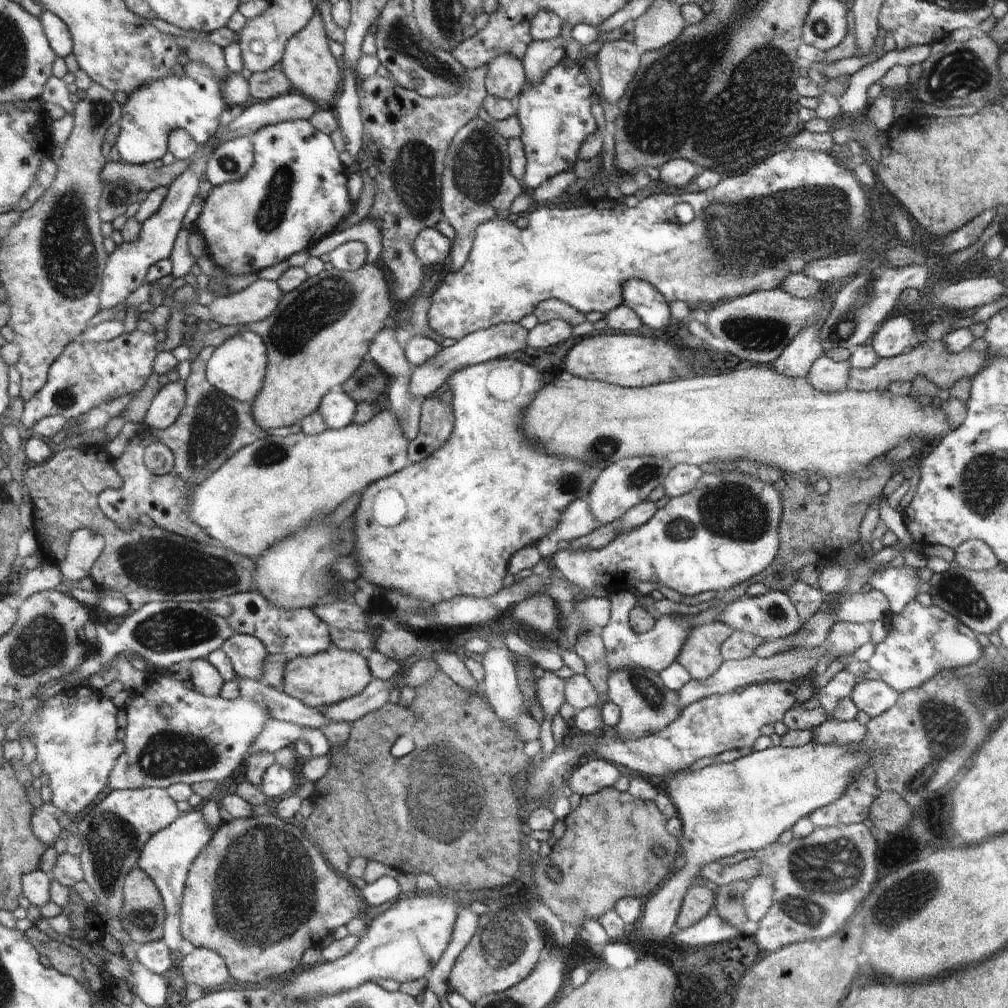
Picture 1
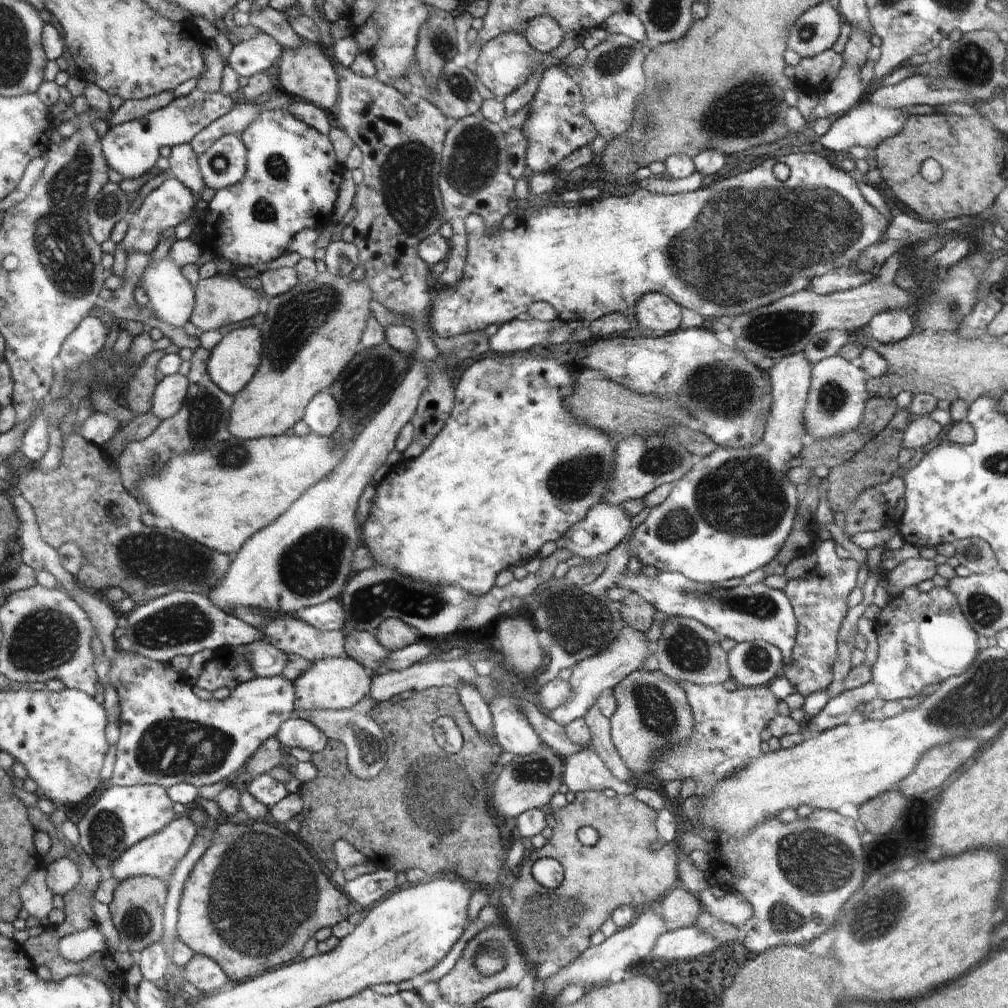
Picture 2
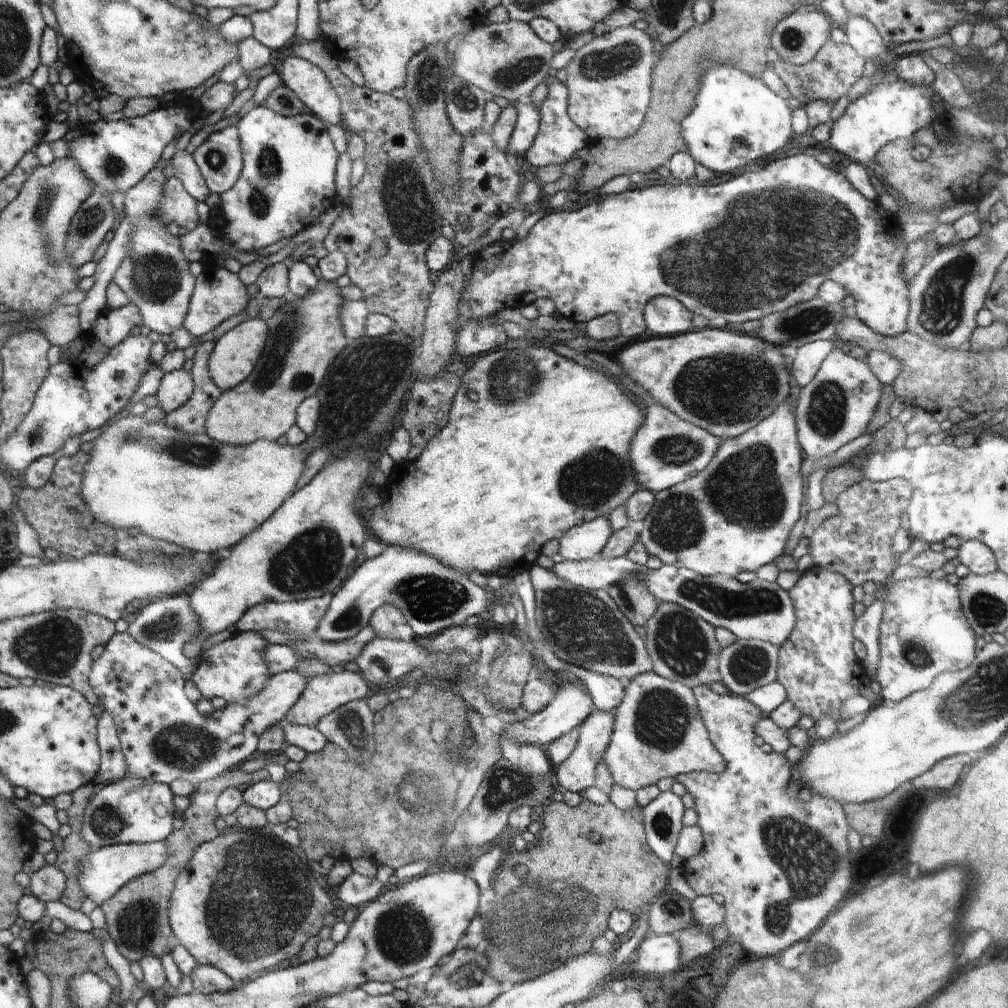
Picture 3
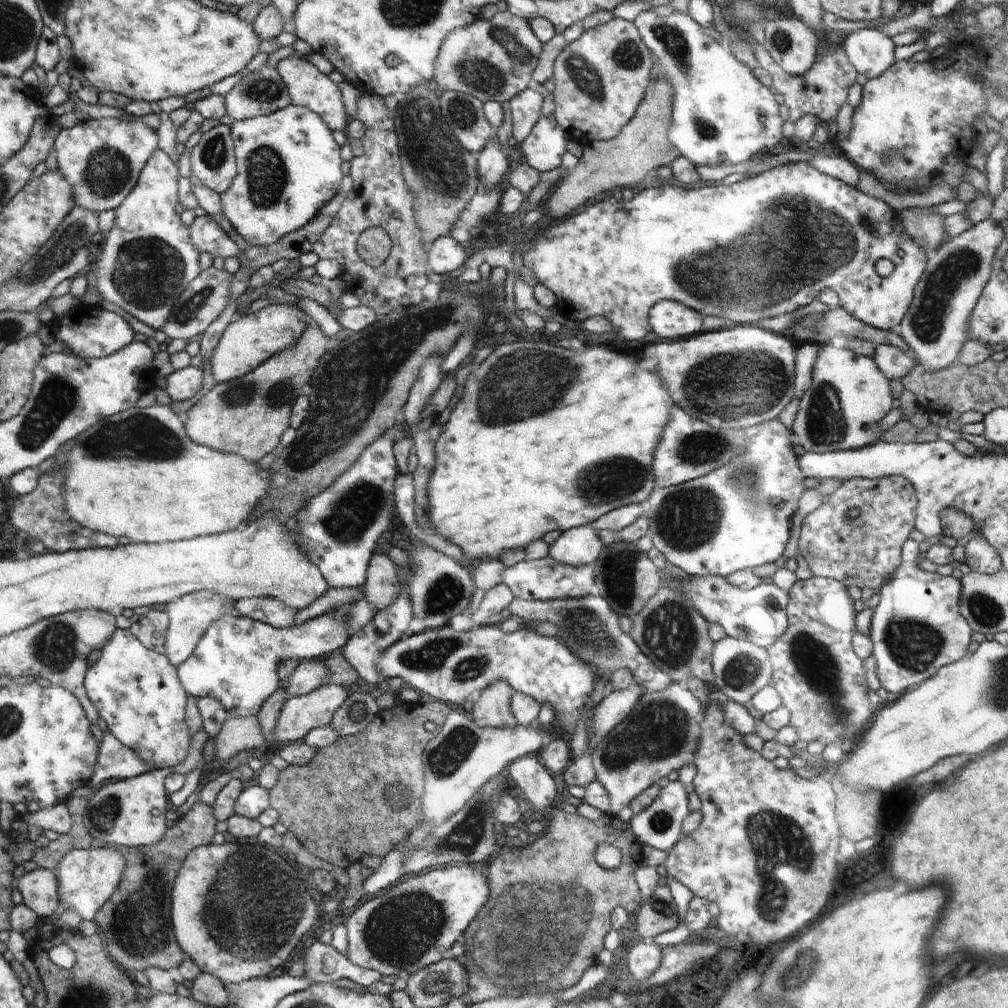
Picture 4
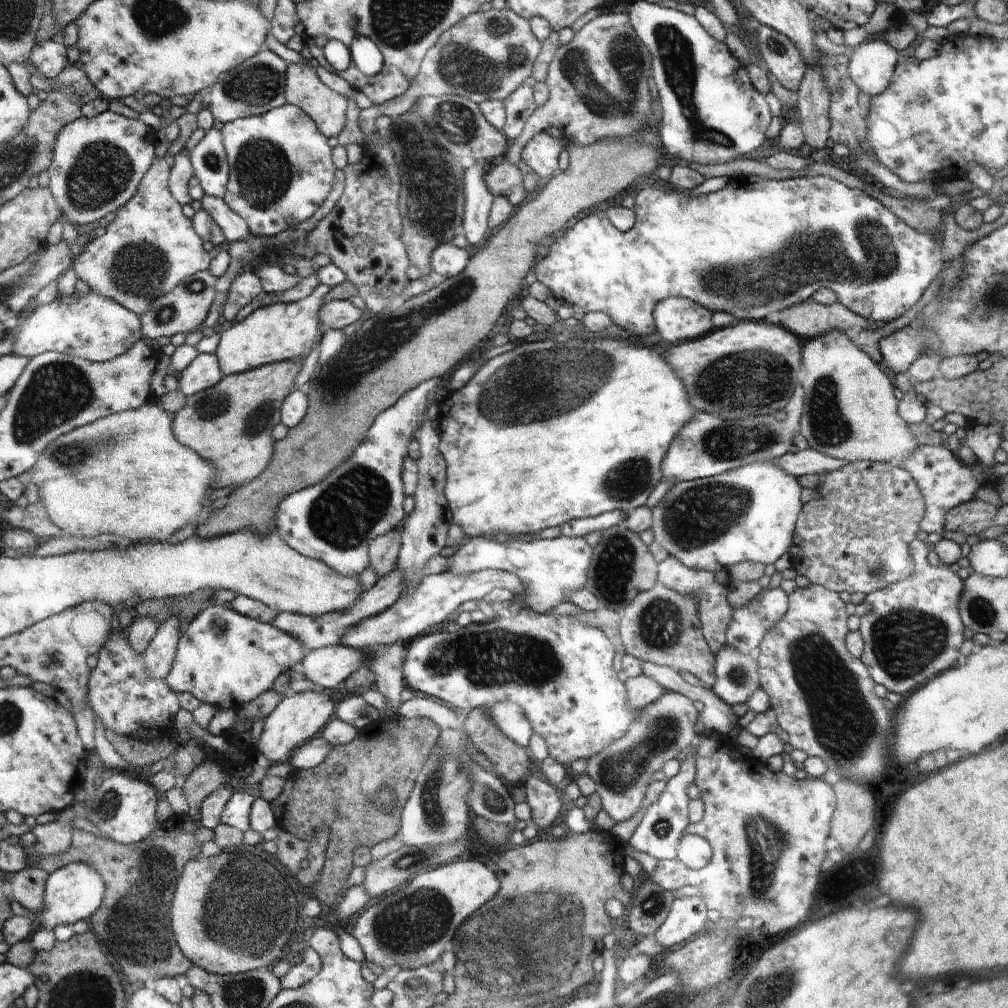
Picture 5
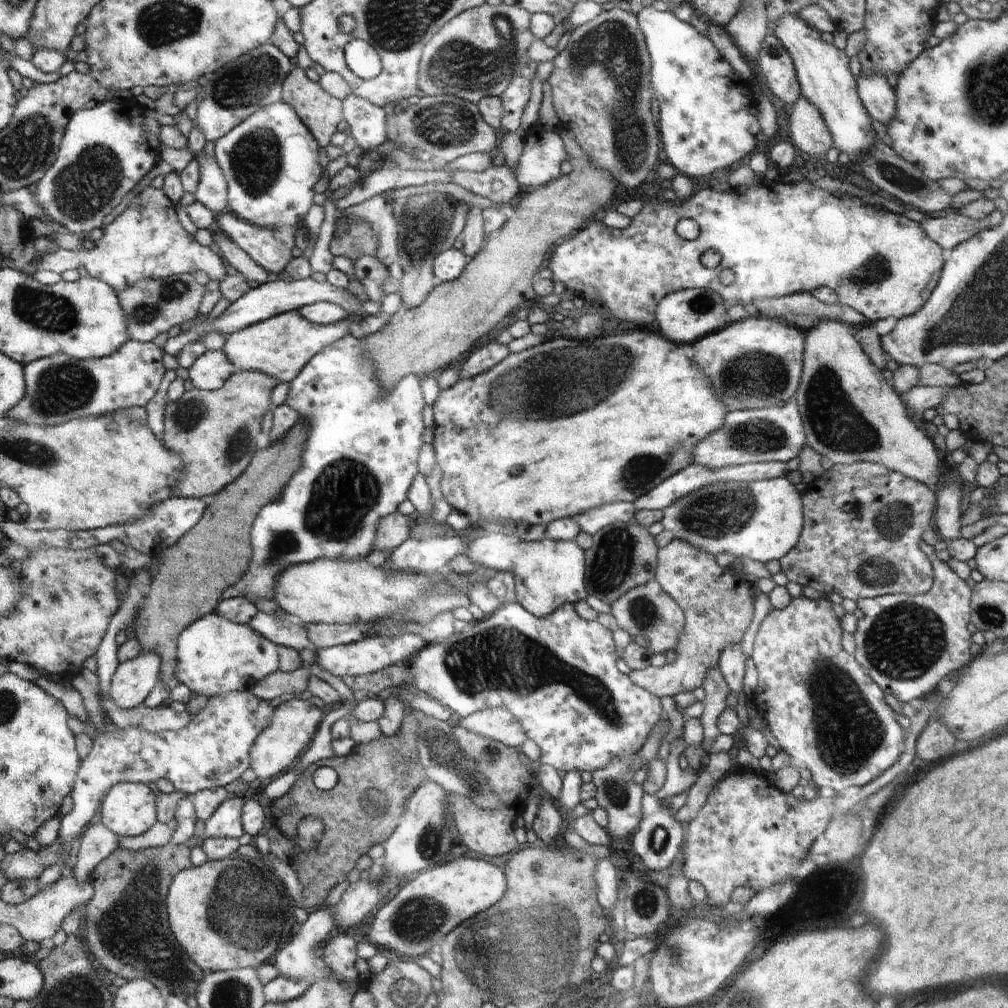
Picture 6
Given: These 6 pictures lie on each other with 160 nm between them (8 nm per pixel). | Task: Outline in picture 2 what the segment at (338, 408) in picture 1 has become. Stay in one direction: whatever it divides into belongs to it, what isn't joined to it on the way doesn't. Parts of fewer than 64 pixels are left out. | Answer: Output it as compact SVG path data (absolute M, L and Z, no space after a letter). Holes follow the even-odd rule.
M328 388L320 391L311 400L303 419L317 435L331 437L343 420L340 409L340 405Z

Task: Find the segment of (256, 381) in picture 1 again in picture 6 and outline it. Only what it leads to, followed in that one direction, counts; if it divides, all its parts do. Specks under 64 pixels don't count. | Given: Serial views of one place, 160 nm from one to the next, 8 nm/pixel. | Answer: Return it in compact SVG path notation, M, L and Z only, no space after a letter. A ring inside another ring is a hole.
M297 311L283 313L273 318L242 328L226 337L224 352L236 370L264 372L280 383L295 380L316 355L324 348L334 344L336 340L350 334L347 319L336 324L313 324Z

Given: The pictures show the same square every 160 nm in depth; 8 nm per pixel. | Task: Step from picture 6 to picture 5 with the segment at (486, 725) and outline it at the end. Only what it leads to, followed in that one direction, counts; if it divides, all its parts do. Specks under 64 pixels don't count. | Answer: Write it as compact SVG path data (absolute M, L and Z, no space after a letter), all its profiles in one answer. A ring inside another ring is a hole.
M512 701L499 702L487 708L492 720L512 742L528 747L530 736L535 734L523 708Z

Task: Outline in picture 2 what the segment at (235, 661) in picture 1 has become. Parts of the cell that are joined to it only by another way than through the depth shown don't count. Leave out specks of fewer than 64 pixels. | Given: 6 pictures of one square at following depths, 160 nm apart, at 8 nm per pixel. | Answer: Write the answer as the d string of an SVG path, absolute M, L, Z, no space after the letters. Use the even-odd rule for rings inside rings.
M254 641L246 646L246 650L245 656L255 677L275 677L285 667L287 655L267 642Z

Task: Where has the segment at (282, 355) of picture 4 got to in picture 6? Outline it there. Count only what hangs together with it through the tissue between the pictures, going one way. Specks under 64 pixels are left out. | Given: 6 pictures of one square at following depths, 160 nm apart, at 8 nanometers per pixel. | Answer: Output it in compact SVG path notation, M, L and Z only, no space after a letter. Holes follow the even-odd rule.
M236 370L231 379L218 390L204 391L193 388L184 392L178 400L166 402L162 444L168 450L180 454L184 462L182 480L174 488L170 488L170 497L200 499L214 496L247 471L261 442L262 418L270 410L270 396L274 386L278 386L278 380L264 372Z

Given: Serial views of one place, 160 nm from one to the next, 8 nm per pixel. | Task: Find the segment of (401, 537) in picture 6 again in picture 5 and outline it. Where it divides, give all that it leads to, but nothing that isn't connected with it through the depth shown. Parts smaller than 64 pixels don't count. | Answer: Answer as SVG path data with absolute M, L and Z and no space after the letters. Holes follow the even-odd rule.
M401 527L393 529L387 535L380 535L370 544L370 564L378 579L390 574L397 566L400 547Z

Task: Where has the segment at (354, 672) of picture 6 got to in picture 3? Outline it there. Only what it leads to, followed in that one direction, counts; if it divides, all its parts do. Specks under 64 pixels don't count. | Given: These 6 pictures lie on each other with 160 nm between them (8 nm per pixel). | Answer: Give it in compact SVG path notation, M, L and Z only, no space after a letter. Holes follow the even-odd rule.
M127 632L116 633L114 638L105 644L104 651L91 668L90 683L92 684L93 691L100 699L101 706L104 710L111 712L112 718L114 719L117 728L117 735L126 763L125 776L128 779L147 780L167 785L172 783L175 779L184 779L196 786L204 781L218 778L222 775L222 770L230 771L234 769L234 766L242 764L248 756L252 756L252 754L256 752L256 746L258 746L259 738L266 732L266 730L275 724L282 723L284 721L286 722L288 712L290 712L291 708L295 706L295 703L298 702L300 695L303 694L304 690L306 690L308 680L307 677L302 676L302 673L299 673L296 670L284 671L271 675L270 679L267 680L266 687L259 690L259 693L247 696L247 699L244 699L243 701L228 703L225 708L215 710L212 714L210 714L210 716L206 717L202 716L202 714L196 710L196 706L194 706L194 704L186 698L186 694L184 694L184 683L186 680L185 678L182 678L182 676L180 676L180 678L176 678L176 674L180 674L180 672L176 670L175 665L170 664L167 660L164 660L164 657L160 656L160 653L155 653L152 649L141 645L139 641L134 640Z

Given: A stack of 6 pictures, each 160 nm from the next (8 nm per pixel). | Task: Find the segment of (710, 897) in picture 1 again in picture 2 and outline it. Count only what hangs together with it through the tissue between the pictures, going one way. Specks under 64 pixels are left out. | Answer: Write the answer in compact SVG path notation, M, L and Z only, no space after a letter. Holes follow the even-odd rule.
M683 885L672 889L672 892L660 901L659 906L668 930L672 931L694 925L704 911L698 896L690 893Z

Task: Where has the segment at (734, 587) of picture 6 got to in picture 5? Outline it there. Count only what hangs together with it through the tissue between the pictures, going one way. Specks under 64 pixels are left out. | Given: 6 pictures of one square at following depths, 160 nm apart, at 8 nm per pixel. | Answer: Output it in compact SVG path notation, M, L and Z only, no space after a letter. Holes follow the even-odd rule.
M668 555L663 561L657 563L657 582L671 589L677 590L682 594L693 594L699 596L699 619L701 622L701 631L710 647L710 650L716 654L722 648L728 638L727 628L732 620L734 608L730 608L728 600L726 600L726 586L724 580L716 582L714 572L708 570L696 570L683 565L677 558ZM640 673L636 677L625 678L627 689L627 709L629 711L641 711L649 704L655 703L666 692L651 677Z

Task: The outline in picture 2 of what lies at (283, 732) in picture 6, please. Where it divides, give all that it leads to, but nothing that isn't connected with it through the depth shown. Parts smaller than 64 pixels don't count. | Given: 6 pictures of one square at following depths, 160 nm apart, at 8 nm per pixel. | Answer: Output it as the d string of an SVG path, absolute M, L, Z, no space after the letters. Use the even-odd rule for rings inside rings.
M328 657L313 662L293 680L296 709L350 709L369 694L373 676L350 657Z

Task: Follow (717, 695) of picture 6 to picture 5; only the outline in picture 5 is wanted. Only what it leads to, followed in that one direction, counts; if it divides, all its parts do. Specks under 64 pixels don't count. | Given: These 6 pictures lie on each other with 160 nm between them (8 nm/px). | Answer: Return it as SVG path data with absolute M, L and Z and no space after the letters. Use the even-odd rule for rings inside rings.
M656 583L650 590L639 592L634 600L622 611L619 622L618 642L628 657L640 663L648 661L657 665L666 665L679 672L690 672L700 678L706 686L712 686L715 681L715 654L710 650L699 619L699 596L682 594L677 590Z

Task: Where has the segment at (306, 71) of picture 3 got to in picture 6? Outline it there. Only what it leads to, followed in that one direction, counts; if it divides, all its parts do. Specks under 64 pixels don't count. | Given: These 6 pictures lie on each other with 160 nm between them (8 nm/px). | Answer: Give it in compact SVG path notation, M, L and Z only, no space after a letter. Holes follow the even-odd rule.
M294 67L286 76L284 83L281 84L281 101L292 106L303 125L306 125L312 136L315 136L316 144L320 144L322 148L328 148L328 146L333 146L332 136L336 132L346 131L343 110L344 100L339 100L336 96L330 96L319 82L309 80L304 71L302 68Z

